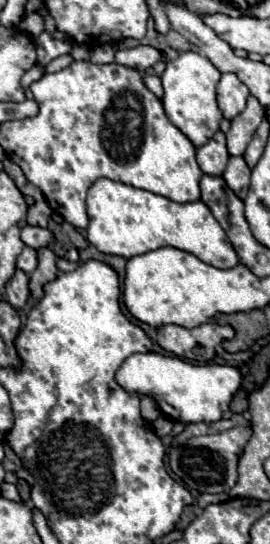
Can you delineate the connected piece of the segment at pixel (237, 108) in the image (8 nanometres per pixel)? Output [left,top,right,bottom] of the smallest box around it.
[218,73,250,119]

